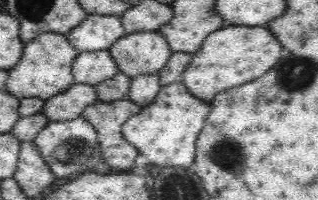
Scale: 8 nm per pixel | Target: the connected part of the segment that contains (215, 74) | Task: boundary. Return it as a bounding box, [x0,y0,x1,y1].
[182,25,283,101]

